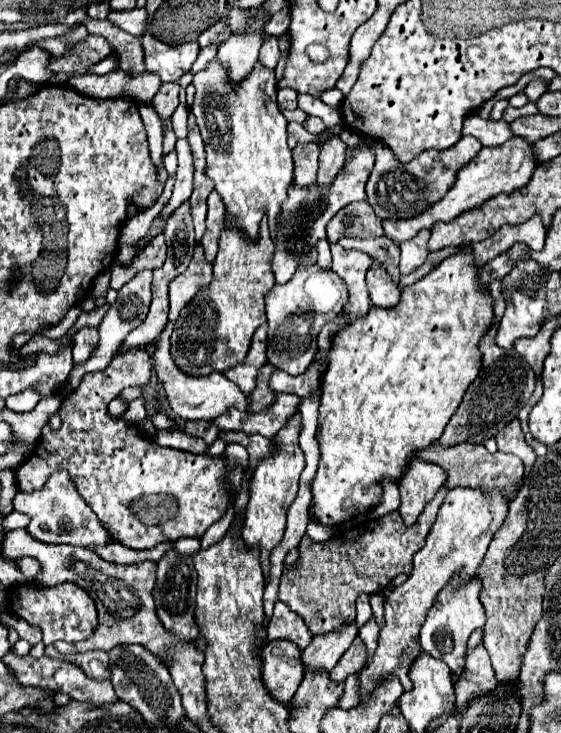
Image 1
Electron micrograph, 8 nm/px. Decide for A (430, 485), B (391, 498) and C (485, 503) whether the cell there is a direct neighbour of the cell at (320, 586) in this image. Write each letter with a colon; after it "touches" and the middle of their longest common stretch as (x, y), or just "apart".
A: touches (406, 523)
B: touches (382, 515)
C: touches (420, 548)

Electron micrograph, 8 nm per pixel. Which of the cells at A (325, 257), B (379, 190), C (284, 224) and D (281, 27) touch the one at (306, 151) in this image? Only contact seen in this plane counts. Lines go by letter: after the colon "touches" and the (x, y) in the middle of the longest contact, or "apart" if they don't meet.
A: apart
B: apart
C: touches (303, 186)
D: apart

